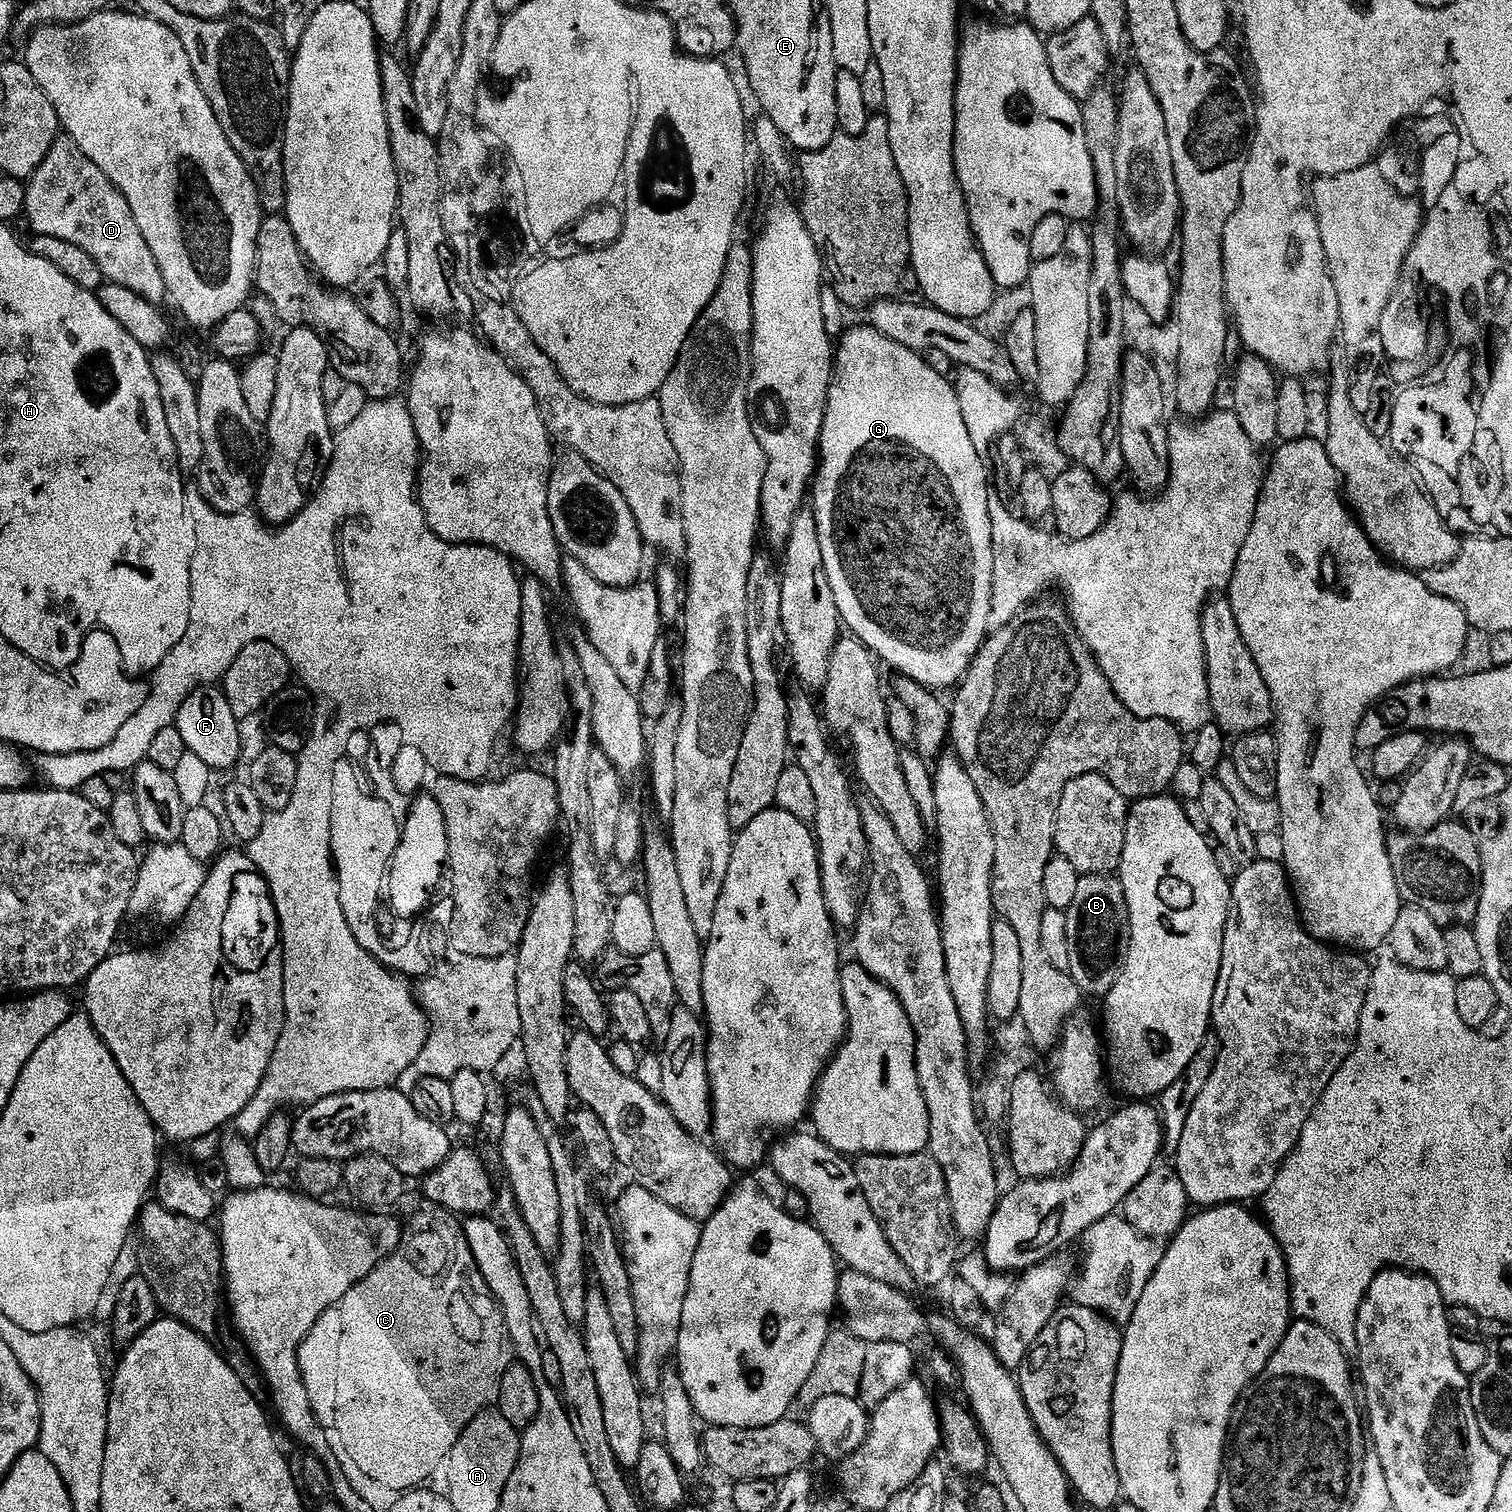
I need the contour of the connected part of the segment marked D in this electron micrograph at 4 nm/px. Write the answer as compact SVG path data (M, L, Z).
M66 134L56 139L42 166L38 166L38 170L27 181L24 216L35 235L62 238L62 242L71 242L73 246L89 252L98 262L105 281L126 286L128 290L155 304L167 299L165 280L150 246L142 237L142 230L138 230L138 222L134 222L130 202L126 202L126 198L112 185L110 178L106 178L106 174L102 174L102 170L98 170L98 166L94 166L94 162L90 162L90 158L86 158L86 154L82 154L82 150L78 150L78 146Z

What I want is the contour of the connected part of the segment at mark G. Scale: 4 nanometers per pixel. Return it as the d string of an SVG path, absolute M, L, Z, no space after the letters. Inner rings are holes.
M873 326L852 328L838 340L834 352L834 375L832 385L828 388L828 405L820 435L818 467L810 492L810 504L818 522L818 539L822 541L822 562L826 566L826 578L830 578L830 590L834 590L834 602L838 602L843 627L883 663L885 660L896 674L908 676L924 688L955 689L968 673L973 658L980 653L980 647L990 632L988 623L994 586L994 546L988 505L990 485L988 472L984 468L986 462L978 456L978 450L970 440L959 398L949 377L936 374L921 353L912 352L906 346L891 341Z

